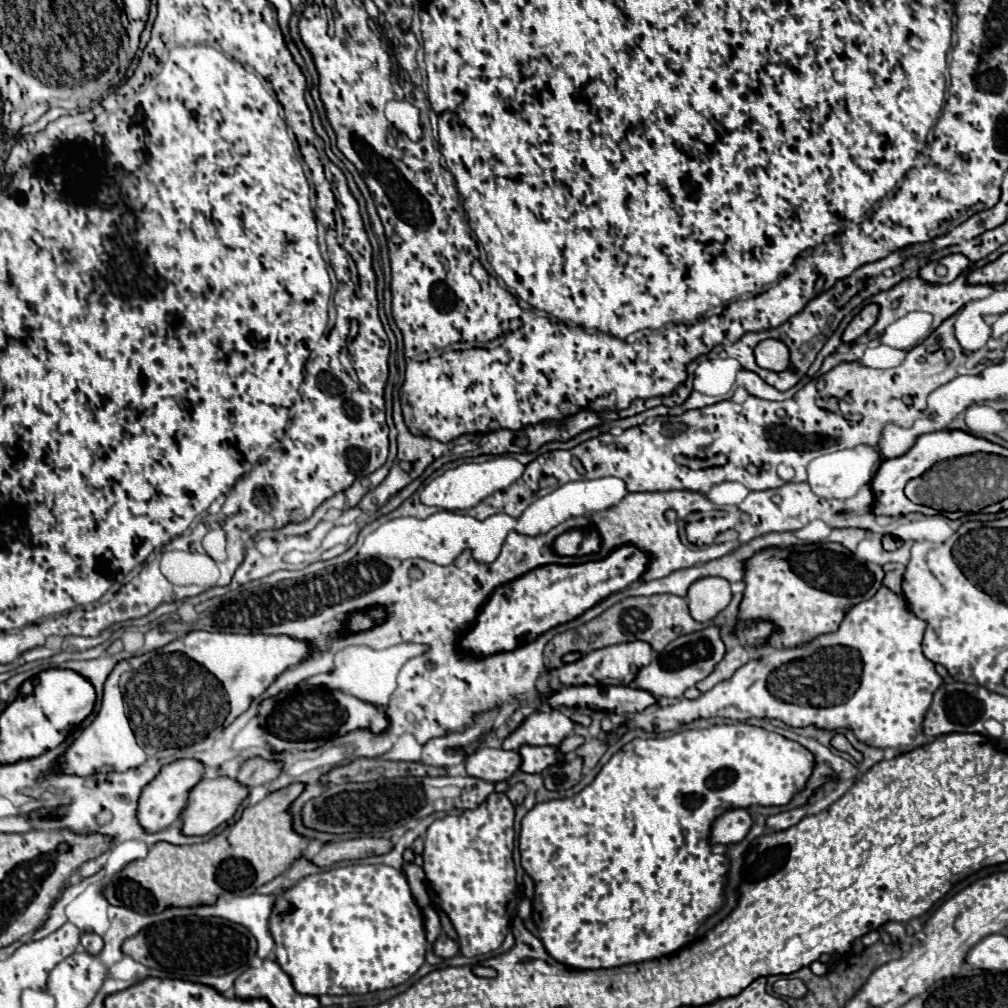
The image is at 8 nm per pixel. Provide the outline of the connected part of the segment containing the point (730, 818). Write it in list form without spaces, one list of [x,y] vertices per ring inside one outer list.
[[[736,808],[736,810],[724,812],[712,824],[710,842],[712,844],[722,844],[722,846],[736,844],[736,842],[740,842],[748,834],[750,826],[752,826],[752,818],[750,818],[748,810]]]

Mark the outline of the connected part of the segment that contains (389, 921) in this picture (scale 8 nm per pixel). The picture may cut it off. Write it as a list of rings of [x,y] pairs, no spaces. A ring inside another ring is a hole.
[[[372,864],[342,866],[342,868],[324,870],[324,872],[306,876],[304,880],[300,880],[296,886],[286,890],[284,896],[275,901],[272,916],[270,916],[270,932],[272,932],[272,938],[274,938],[276,945],[275,954],[278,964],[292,978],[294,988],[298,992],[302,992],[302,994],[308,994],[308,996],[322,996],[322,994],[334,994],[334,996],[368,994],[368,992],[392,988],[392,986],[398,986],[398,984],[410,980],[418,972],[418,968],[424,964],[424,960],[426,960],[426,944],[428,944],[428,940],[426,940],[426,928],[424,928],[424,914],[418,908],[416,900],[410,896],[410,886],[406,882],[404,872],[396,870],[392,866],[386,866],[386,864],[380,864],[380,866],[372,866]]]

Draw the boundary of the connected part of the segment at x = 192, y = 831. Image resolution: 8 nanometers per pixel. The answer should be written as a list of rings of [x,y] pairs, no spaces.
[[[220,776],[220,778],[214,778],[214,780],[200,780],[190,790],[188,804],[180,814],[182,834],[184,836],[206,836],[206,834],[210,834],[214,828],[228,822],[236,814],[236,810],[242,804],[242,800],[246,798],[246,794],[248,794],[248,788],[240,786],[236,780],[230,780],[230,778]]]

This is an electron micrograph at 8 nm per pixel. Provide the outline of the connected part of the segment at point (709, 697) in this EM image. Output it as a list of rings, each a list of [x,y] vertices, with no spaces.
[[[882,586],[870,600],[856,604],[840,628],[832,634],[818,636],[816,640],[796,646],[796,648],[770,648],[762,654],[760,660],[750,660],[730,680],[716,684],[712,690],[702,694],[696,700],[678,700],[666,708],[654,708],[650,712],[638,712],[628,722],[630,728],[642,728],[648,732],[672,732],[682,724],[688,724],[696,718],[776,718],[788,726],[808,726],[816,724],[820,728],[836,730],[850,728],[858,740],[878,746],[878,748],[902,748],[902,752],[926,744],[922,734],[922,720],[932,702],[934,690],[942,684],[942,678],[936,674],[934,664],[922,654],[922,634],[926,622],[916,618],[906,610],[904,598],[898,598],[892,590]]]

